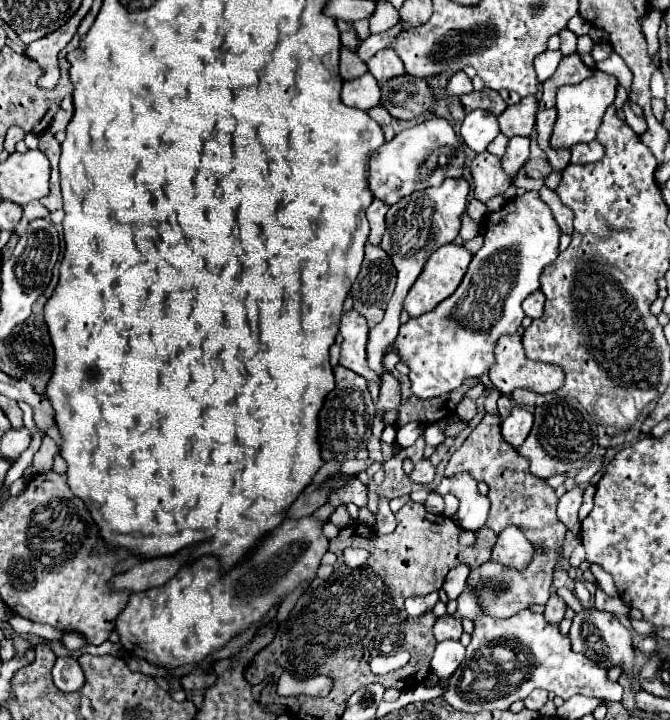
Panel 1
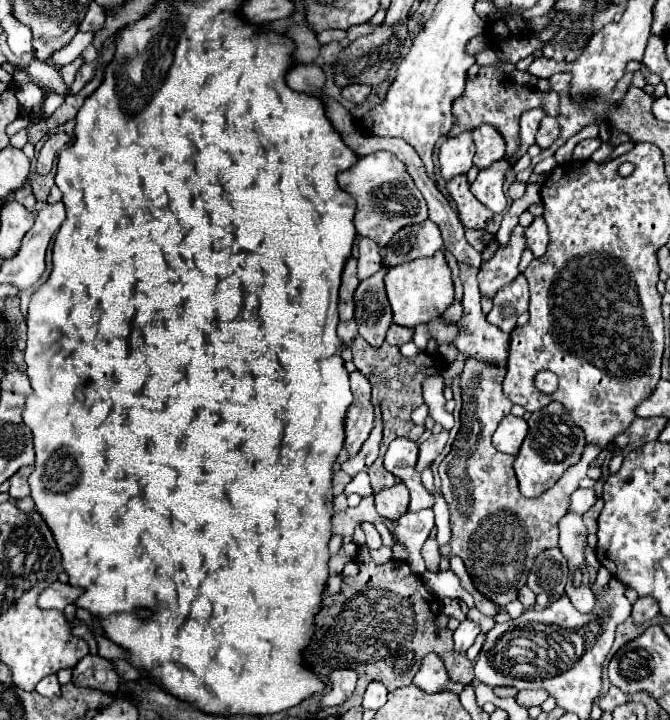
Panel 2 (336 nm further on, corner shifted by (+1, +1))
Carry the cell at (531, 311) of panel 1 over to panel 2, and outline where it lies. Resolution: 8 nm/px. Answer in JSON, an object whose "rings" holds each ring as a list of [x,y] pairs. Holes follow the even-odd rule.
{"rings":[[[520,275],[520,277],[516,277],[516,281],[512,281],[512,285],[504,287],[504,289],[500,289],[500,293],[496,293],[494,307],[488,313],[488,321],[492,325],[500,327],[502,331],[510,333],[516,327],[516,319],[528,311],[528,301],[530,301],[528,283]]]}

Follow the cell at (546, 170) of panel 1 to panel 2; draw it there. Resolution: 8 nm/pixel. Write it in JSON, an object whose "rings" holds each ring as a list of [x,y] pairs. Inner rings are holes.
{"rings":[[[480,67],[480,73],[476,79],[468,79],[464,97],[458,97],[454,101],[454,127],[450,129],[450,135],[458,135],[464,129],[476,129],[482,123],[490,123],[498,127],[504,133],[506,139],[506,157],[512,161],[520,149],[520,115],[526,109],[534,107],[544,107],[548,115],[556,117],[558,115],[558,93],[548,91],[542,93],[536,87],[526,87],[526,85],[514,85],[514,81],[506,79],[504,75],[492,71],[490,67]]]}

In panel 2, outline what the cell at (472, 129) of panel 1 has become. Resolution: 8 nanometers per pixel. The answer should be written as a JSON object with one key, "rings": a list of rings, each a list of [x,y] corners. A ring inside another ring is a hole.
{"rings":[[[464,131],[458,137],[446,137],[440,145],[440,173],[444,179],[452,179],[460,173],[468,173],[474,165],[472,159],[476,155],[476,145],[472,139],[472,131]]]}

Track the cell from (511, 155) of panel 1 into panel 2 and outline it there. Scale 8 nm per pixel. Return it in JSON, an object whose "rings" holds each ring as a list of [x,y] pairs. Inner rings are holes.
{"rings":[[[500,159],[494,165],[482,169],[476,181],[470,185],[474,197],[478,197],[492,213],[502,213],[506,209],[506,195],[502,187],[506,183],[506,173],[510,169],[512,165],[506,159]]]}

